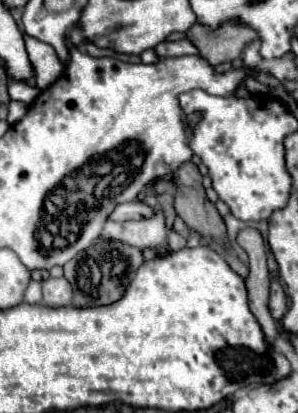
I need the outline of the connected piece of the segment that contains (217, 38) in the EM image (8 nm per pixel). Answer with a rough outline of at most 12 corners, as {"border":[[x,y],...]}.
{"border":[[237,20],[187,36],[213,66],[241,56],[257,32]]}

